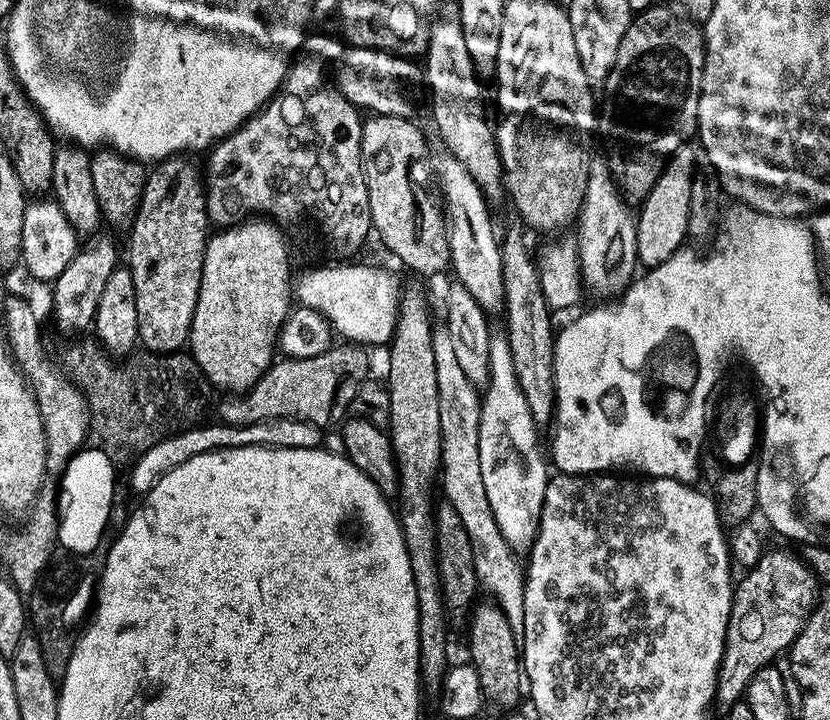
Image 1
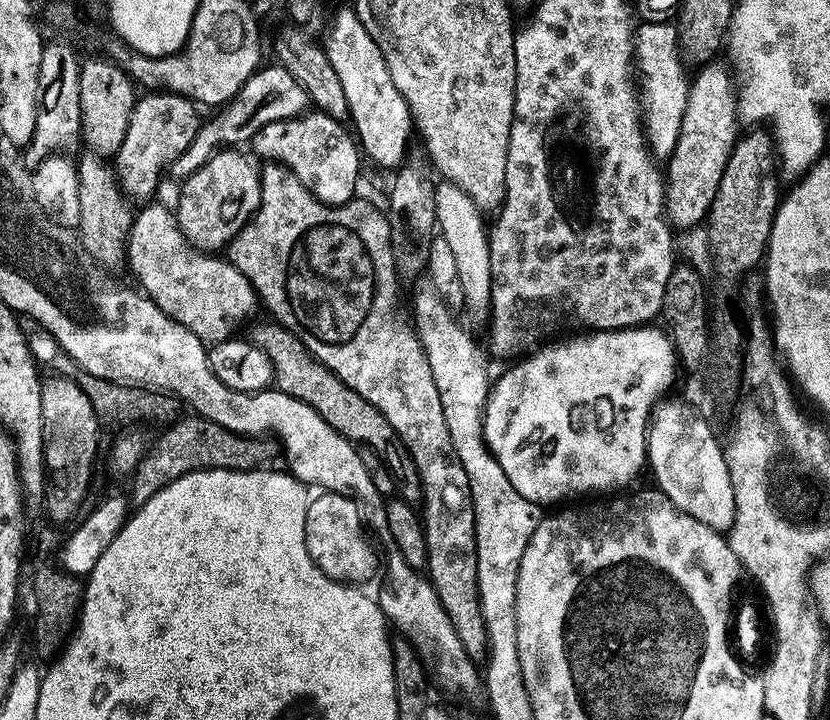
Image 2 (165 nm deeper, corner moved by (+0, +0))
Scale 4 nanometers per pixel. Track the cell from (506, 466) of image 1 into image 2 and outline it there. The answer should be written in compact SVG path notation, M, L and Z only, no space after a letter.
M444 182L436 189L439 235L450 242L456 255L458 270L462 277L464 308L476 320L487 321L492 314L492 255L490 254L490 232L484 228L485 213L458 186Z

